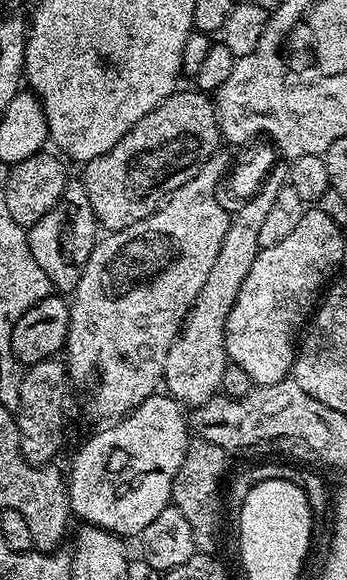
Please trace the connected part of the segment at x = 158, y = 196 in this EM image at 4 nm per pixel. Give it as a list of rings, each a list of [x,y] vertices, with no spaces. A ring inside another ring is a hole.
[[[178,89],[166,97],[147,117],[143,117],[107,153],[89,160],[83,167],[83,178],[87,189],[87,198],[91,201],[91,209],[95,209],[98,224],[106,232],[122,231],[155,213],[162,203],[168,200],[179,185],[187,185],[191,177],[207,165],[207,161],[218,154],[223,140],[217,124],[217,109],[214,100],[206,92],[190,89]]]

